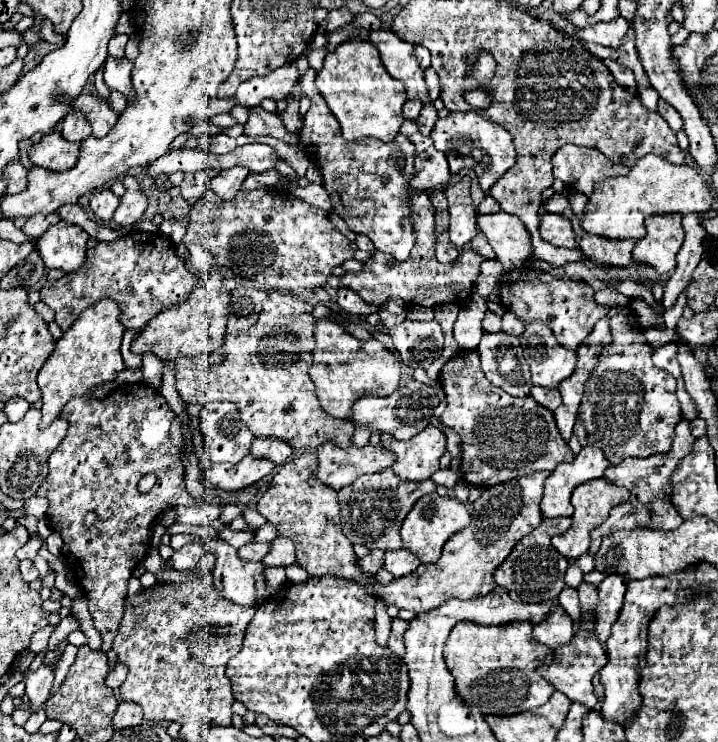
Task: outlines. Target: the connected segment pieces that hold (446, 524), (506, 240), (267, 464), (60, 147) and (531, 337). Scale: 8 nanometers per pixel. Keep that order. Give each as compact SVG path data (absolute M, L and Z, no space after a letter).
M432 492L432 494L422 496L414 504L414 508L408 512L408 516L402 522L400 536L402 536L402 542L404 542L406 550L416 554L422 564L430 564L430 562L436 562L440 558L442 546L446 544L446 540L452 534L466 528L468 524L470 524L470 514L468 514L468 508L462 502L458 502L456 498L440 496L440 494Z
M480 214L478 228L488 238L496 252L496 260L502 262L506 270L520 268L534 252L530 232L514 214Z
M246 454L238 464L224 466L224 464L212 464L212 468L204 470L206 482L210 482L216 488L222 490L240 490L246 488L260 478L268 476L274 470L274 462L268 458L254 458L252 454Z
M52 132L42 136L38 144L32 144L28 154L34 166L62 172L76 164L78 152L80 152L80 142L70 142L60 132Z
M542 322L526 324L524 334L520 336L524 360L532 372L534 386L556 388L564 378L568 378L576 368L576 354L560 346Z

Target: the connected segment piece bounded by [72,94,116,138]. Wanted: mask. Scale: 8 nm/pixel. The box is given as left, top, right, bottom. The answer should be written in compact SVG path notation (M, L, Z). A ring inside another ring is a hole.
M82 94L80 98L76 98L76 102L72 104L72 108L82 110L82 114L90 122L92 134L96 138L106 136L108 134L108 126L116 124L114 110L102 98L96 98L96 96L90 96L90 94Z

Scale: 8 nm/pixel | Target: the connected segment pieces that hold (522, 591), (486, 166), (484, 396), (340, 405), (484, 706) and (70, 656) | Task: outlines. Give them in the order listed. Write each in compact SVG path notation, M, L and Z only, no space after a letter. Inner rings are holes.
M548 518L546 528L538 526L528 536L524 536L516 548L512 548L512 554L498 566L494 580L498 586L508 588L508 596L512 600L528 602L528 604L542 604L548 600L554 600L558 592L564 588L564 574L568 568L568 558L558 554L550 540L554 534L562 534L570 528L570 518Z
M450 112L444 120L438 120L434 124L430 138L434 140L434 148L446 154L450 172L458 174L462 168L474 170L482 190L492 188L492 184L516 162L510 132L490 120L484 120L476 112Z
M460 352L450 358L440 370L440 384L448 404L440 422L456 430L462 438L460 470L468 484L488 488L536 470L552 472L560 462L574 458L556 428L554 414L532 396L516 398L488 382L476 352Z
M322 318L314 326L314 340L318 350L312 352L312 366L310 366L310 378L316 386L316 396L320 400L320 406L332 414L334 418L350 418L352 416L352 406L358 398L362 396L388 396L398 390L400 382L400 362L398 358L376 338L372 340L358 340L352 334L348 334L340 324L336 324L330 318Z
M460 622L452 628L446 646L444 646L444 662L454 676L454 686L456 694L468 704L468 706L478 706L482 714L498 714L498 716L510 716L518 714L524 710L532 710L542 706L554 692L554 686L550 686L540 674L536 674L536 668L542 662L550 660L540 660L542 652L546 646L538 644L532 638L532 624L530 622L508 622L508 624L498 624L498 626L482 626L476 622Z
M72 644L66 645L61 658L58 660L56 664L56 669L54 670L55 677L54 677L53 685L50 690L49 699L55 694L56 690L65 679L70 666L73 664L76 658L77 652L78 652L78 647Z

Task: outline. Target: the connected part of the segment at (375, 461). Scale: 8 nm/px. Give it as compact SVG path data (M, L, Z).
M326 442L316 452L318 452L316 476L334 490L352 484L362 474L390 468L394 462L392 450L372 444L338 448L334 442Z

